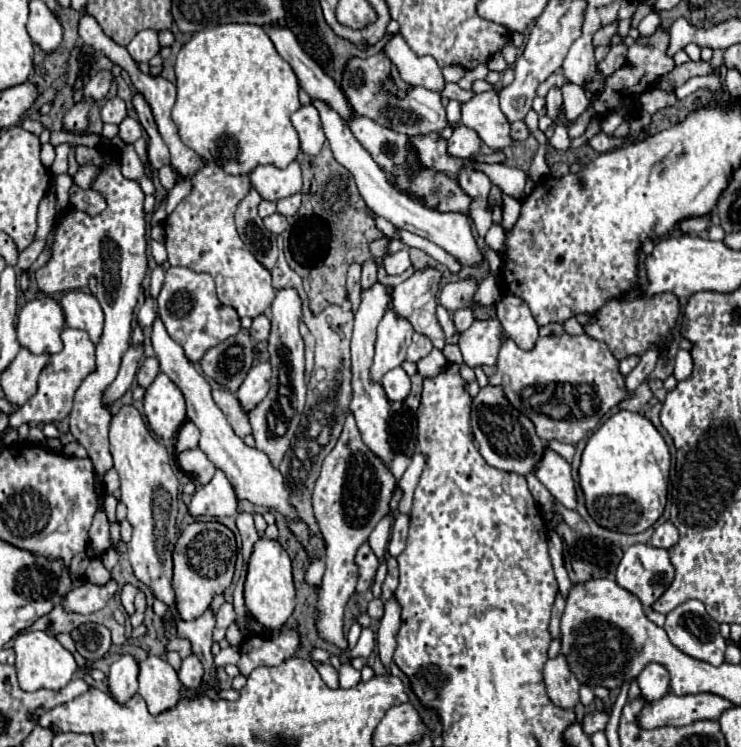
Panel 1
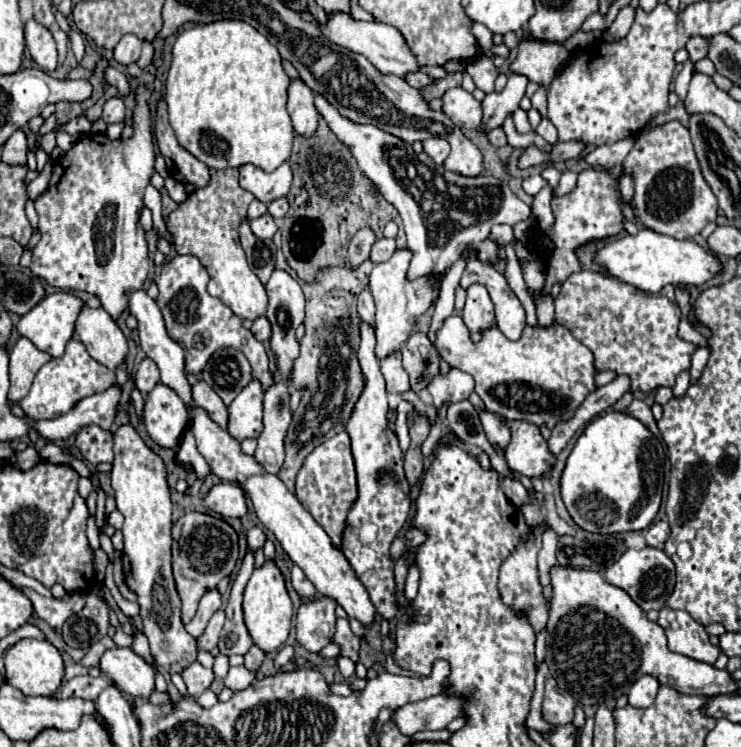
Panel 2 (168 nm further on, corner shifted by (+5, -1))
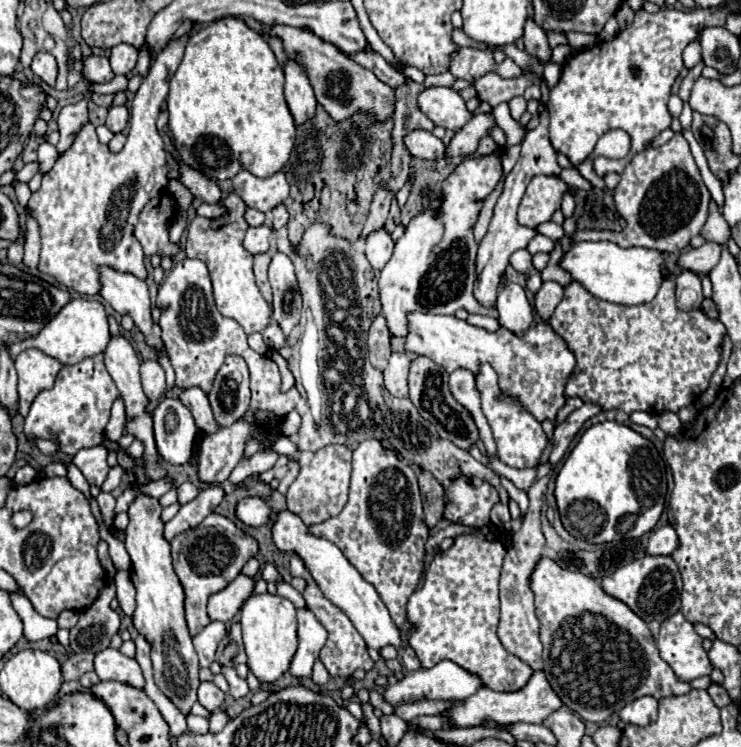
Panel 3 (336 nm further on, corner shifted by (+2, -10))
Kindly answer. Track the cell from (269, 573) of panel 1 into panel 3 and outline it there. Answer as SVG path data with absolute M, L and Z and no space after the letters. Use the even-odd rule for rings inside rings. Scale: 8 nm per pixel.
M254 594L242 606L242 638L244 648L248 654L248 668L250 672L264 684L274 684L288 668L290 660L298 648L296 636L296 608L290 600L278 594Z

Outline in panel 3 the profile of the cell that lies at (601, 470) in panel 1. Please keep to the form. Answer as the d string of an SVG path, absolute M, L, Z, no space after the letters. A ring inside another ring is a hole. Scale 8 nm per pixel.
M606 420L590 426L564 460L554 488L562 526L590 544L640 538L650 532L666 504L666 464L650 440Z

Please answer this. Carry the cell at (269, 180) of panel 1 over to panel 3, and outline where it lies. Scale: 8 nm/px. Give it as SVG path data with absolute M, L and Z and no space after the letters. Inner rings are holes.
M242 170L234 176L234 192L244 200L246 206L260 212L270 212L274 206L282 204L288 198L288 182L284 172L276 172L268 178L252 176L252 172Z

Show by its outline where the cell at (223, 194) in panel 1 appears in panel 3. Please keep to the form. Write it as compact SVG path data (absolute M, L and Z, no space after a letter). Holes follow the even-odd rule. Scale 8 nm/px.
M230 194L224 200L224 206L228 208L228 214L218 220L208 220L208 218L198 216L190 222L188 238L186 238L186 256L206 262L210 276L212 276L214 298L216 298L218 310L224 316L236 320L244 328L246 334L262 332L270 322L272 310L270 310L268 302L262 298L262 294L254 282L254 272L252 272L254 256L242 246L244 234L248 230L248 224L244 220L246 204L236 194Z

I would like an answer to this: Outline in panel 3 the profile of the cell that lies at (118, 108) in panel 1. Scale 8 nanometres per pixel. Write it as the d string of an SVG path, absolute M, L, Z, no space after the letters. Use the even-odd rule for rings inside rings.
M112 106L108 110L108 118L106 118L106 126L116 134L116 132L122 132L126 126L128 126L128 110L126 106Z

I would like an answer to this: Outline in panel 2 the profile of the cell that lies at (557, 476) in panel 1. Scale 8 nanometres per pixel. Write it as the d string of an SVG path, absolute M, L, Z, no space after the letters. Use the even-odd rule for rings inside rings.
M507 421L513 431L505 459L511 469L525 477L543 477L557 463L547 441L541 437L539 427L525 421Z

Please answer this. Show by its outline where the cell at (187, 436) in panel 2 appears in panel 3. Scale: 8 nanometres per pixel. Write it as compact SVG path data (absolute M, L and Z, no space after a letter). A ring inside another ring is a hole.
M182 484L178 488L178 502L184 505L192 501L198 495L198 488L194 484Z

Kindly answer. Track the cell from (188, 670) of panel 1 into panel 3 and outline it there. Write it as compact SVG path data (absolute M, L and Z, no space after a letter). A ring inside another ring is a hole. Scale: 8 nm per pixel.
M202 682L200 688L198 688L198 702L200 702L206 710L214 712L214 710L218 710L218 708L222 706L222 702L224 702L224 692L222 692L220 688L216 688L212 682Z

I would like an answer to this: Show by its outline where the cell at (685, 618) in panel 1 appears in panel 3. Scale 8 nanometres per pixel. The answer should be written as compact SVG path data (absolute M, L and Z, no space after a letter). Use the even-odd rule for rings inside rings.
M676 612L661 623L656 644L660 658L668 662L678 680L690 682L694 678L710 676L712 664L702 648L702 638L694 632L682 612Z

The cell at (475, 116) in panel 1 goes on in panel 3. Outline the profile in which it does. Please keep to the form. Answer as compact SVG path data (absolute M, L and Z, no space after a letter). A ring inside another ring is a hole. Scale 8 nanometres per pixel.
M440 86L426 88L418 94L416 102L418 102L418 108L436 126L442 126L450 132L460 130L472 118L472 114L464 106L462 96L452 88L440 88Z

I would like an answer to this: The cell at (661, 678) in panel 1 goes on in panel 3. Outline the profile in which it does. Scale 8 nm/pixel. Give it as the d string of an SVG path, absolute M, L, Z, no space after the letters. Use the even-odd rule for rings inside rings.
M644 696L644 698L638 698L638 700L630 702L630 704L626 704L620 710L620 720L624 724L646 726L646 724L650 724L650 722L656 720L656 714L658 714L658 702L656 702L656 698Z

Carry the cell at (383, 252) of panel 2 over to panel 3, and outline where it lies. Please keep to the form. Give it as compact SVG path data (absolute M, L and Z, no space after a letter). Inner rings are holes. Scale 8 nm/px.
M386 228L374 230L366 238L366 258L370 260L372 268L382 270L386 262L392 258L394 250L394 240L390 238L390 232Z

